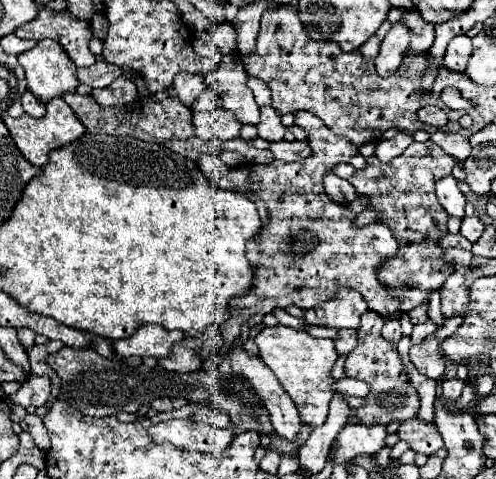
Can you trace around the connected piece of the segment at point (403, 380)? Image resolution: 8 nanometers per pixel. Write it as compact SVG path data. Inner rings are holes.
M365 311L365 315L361 317L361 327L357 327L357 345L347 355L345 361L345 375L353 379L361 379L371 387L369 395L365 397L365 405L353 409L353 417L357 419L357 423L385 423L385 425L393 421L405 423L405 419L413 419L419 413L419 395L407 383L409 381L407 369L397 349L381 337L383 323L385 319L379 313Z

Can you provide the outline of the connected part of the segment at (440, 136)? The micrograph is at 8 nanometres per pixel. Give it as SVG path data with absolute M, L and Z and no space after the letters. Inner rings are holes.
M437 131L431 135L431 141L437 143L439 147L443 147L451 157L455 157L457 161L465 161L471 155L471 143L467 137L457 135L457 133L443 133Z

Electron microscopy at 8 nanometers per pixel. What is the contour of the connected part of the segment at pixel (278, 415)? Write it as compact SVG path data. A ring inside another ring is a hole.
M237 347L231 351L231 355L218 366L218 370L223 374L239 373L243 375L249 383L253 383L257 395L263 399L269 415L271 415L271 423L275 427L275 433L287 441L295 441L299 431L301 431L301 421L299 421L299 413L295 403L289 399L289 395L285 395L283 387L277 383L277 377L273 375L273 371L269 371L269 367L265 367L265 363L259 357L251 357L245 349Z

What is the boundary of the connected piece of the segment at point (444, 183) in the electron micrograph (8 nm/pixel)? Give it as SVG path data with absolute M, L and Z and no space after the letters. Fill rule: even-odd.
M447 175L435 183L435 195L443 209L453 215L453 217L463 217L465 215L465 195L457 189L457 181Z

